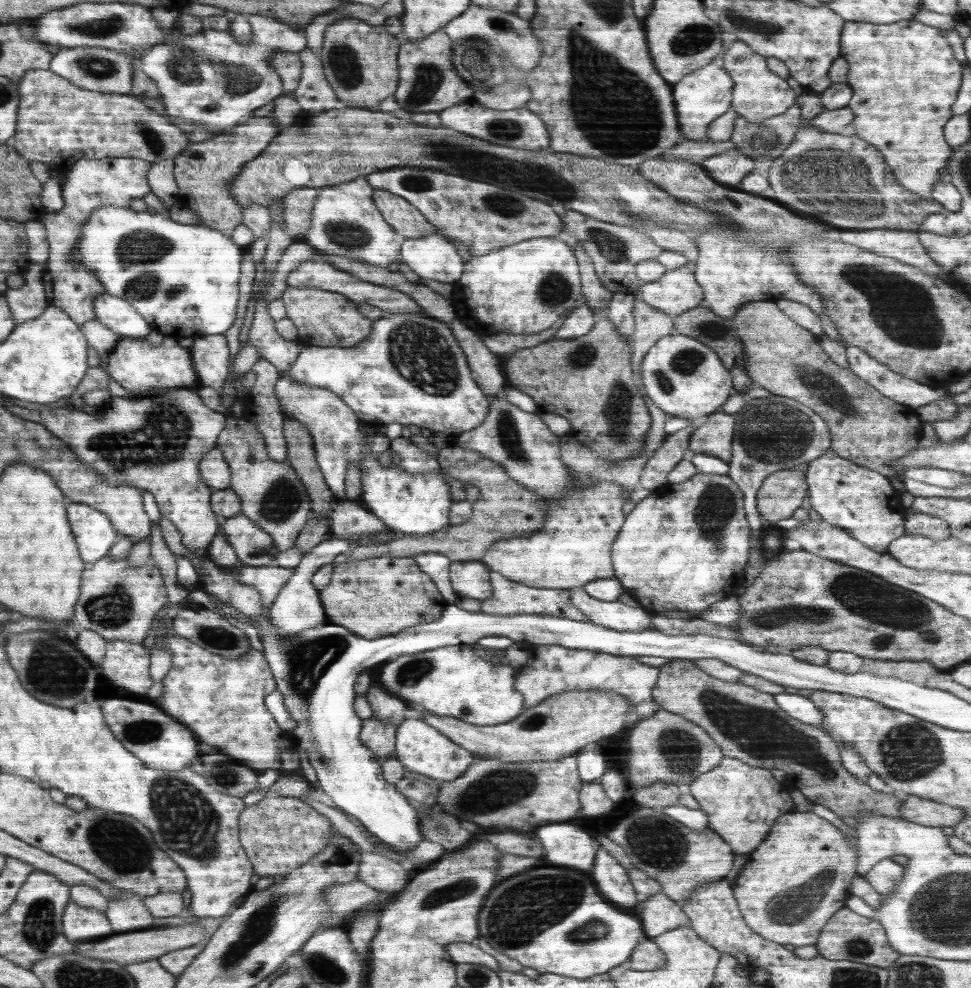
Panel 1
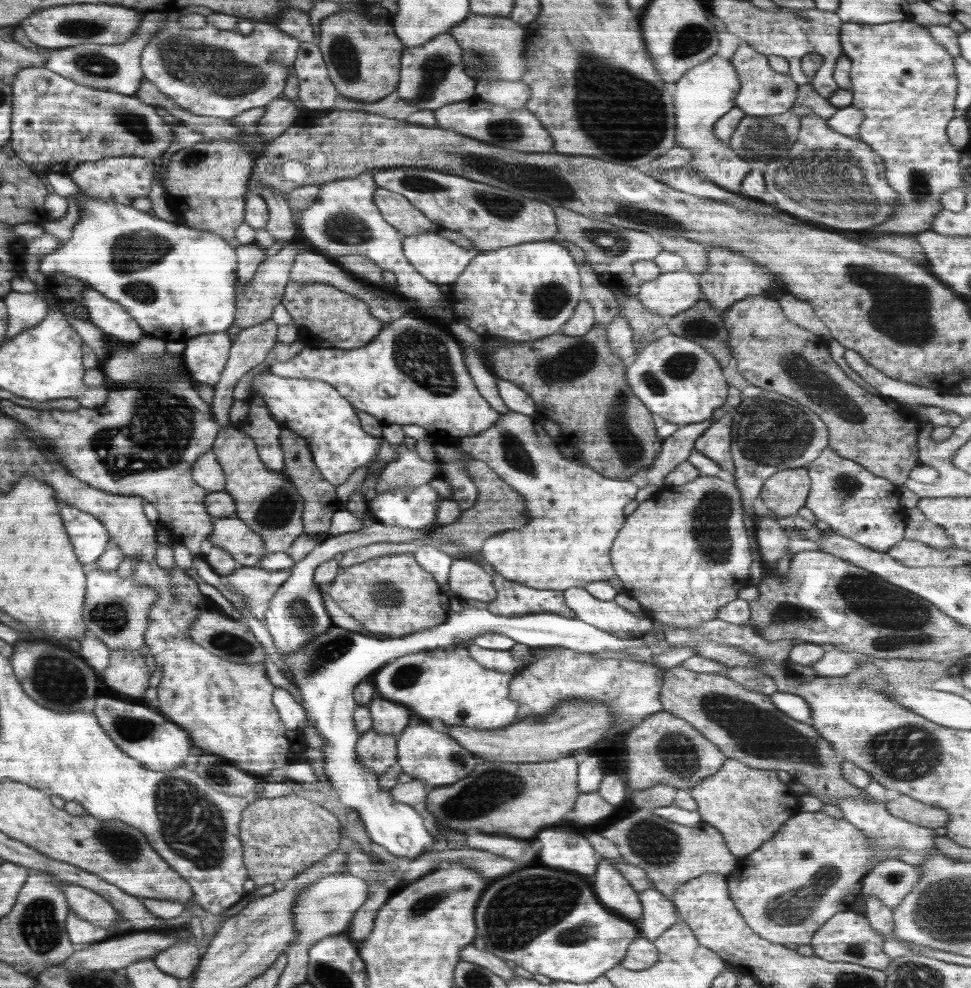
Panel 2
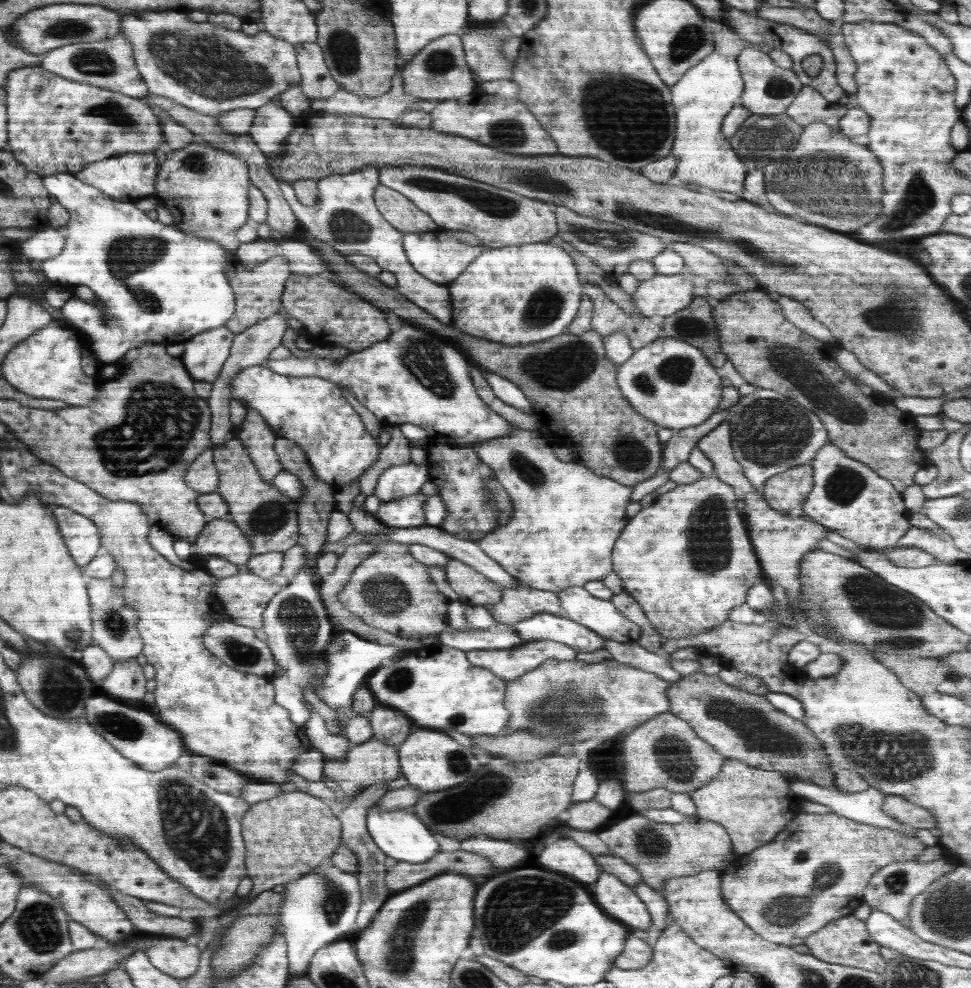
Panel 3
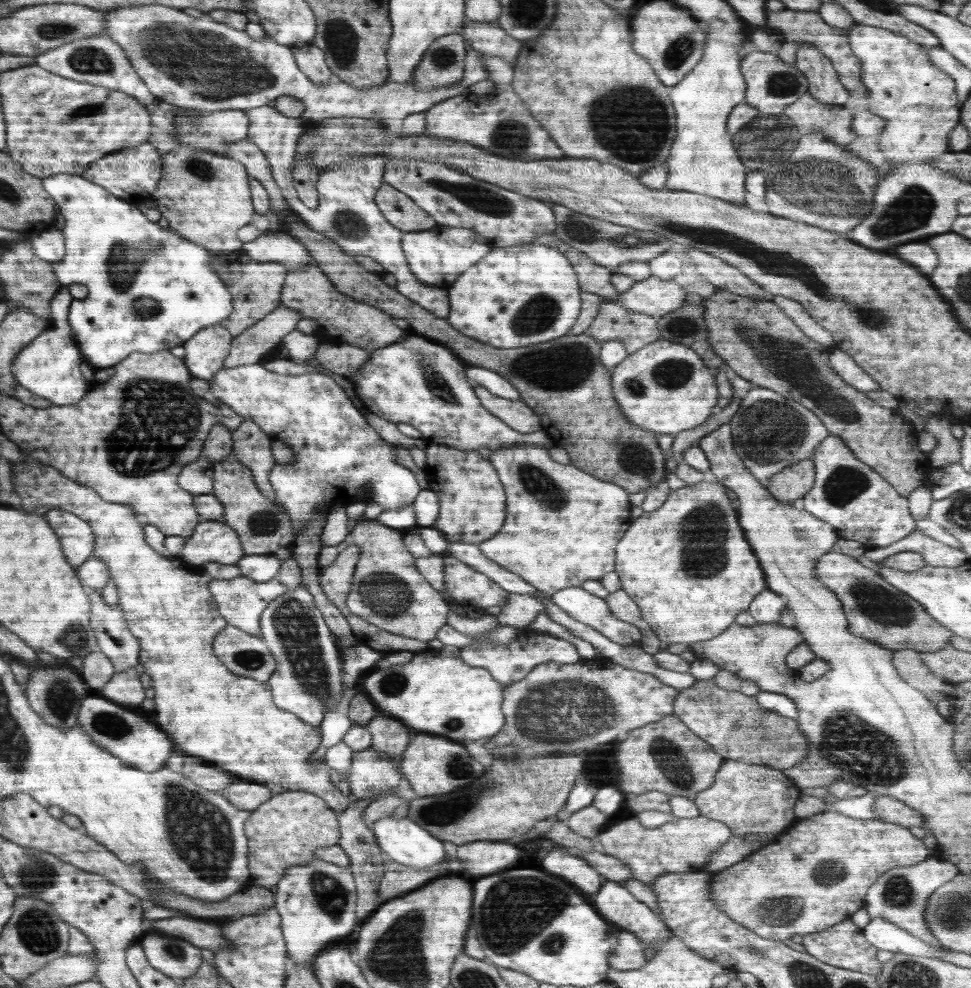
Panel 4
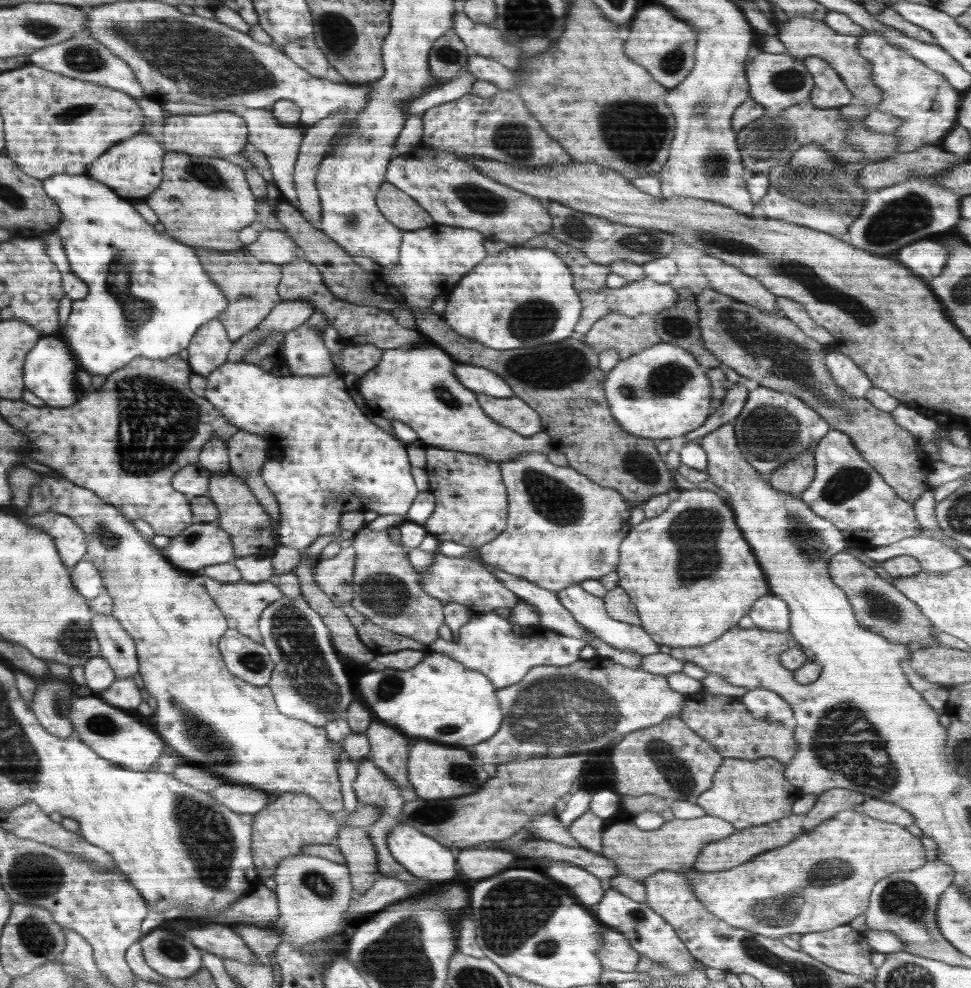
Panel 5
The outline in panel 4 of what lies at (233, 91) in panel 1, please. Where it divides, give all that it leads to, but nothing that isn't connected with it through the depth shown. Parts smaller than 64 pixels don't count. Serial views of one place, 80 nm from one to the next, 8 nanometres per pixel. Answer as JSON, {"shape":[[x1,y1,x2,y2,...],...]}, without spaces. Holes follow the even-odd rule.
{"shape":[[151,4,150,6,129,6,116,10,104,10,107,28,101,32,114,39,116,44,128,54,128,58,135,67,139,77,147,83,147,89,158,98,166,100,168,104,174,104,184,108,198,108,204,112,219,112,223,110,248,110,259,106,272,105,279,96,294,96,305,104,305,112,301,118,303,124,317,123,325,118,356,117,356,118,381,118,381,120,400,120,414,113,426,113,428,108,464,94,469,86,487,79,489,72,481,65,484,54,472,47,467,48,465,56,465,69,463,80,459,84,446,88,418,91,412,84,385,83,382,86,362,90,347,82,334,80,325,86,316,86,296,64,290,47,276,44,270,37,253,39,244,30,236,30,235,27,216,22,208,14,200,18,192,17,176,7]]}

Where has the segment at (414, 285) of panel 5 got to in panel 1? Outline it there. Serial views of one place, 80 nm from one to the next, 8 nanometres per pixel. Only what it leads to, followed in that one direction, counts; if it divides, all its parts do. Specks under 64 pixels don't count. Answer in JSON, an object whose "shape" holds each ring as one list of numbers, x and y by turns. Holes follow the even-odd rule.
{"shape":[[430,234,420,238,405,239,401,245,402,261,408,265,408,268,414,270,414,273,432,278,438,282,454,282,462,277,465,262,458,255,456,246,449,239,439,234]]}

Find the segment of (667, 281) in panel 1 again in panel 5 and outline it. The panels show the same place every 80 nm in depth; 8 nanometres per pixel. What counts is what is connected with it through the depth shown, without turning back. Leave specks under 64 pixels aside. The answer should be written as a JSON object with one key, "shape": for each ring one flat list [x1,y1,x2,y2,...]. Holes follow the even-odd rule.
{"shape":[[646,277,643,280,629,282,626,286,616,290,606,288,604,291,581,291,578,296,581,300,582,313,571,337,580,340,583,340,584,335,607,313,618,312,618,314,624,314,630,318,642,314,656,316,664,310,672,309,678,300,678,294,670,284,652,282]]}

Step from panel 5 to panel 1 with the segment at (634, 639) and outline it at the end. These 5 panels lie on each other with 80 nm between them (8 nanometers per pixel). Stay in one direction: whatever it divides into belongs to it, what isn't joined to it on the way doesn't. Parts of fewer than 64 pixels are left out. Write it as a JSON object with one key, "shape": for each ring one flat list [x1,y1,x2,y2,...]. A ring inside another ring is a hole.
{"shape":[[581,587,569,589,571,601,596,625,620,632,638,632,650,628,651,617,640,606,628,606,620,601,604,602,586,594]]}

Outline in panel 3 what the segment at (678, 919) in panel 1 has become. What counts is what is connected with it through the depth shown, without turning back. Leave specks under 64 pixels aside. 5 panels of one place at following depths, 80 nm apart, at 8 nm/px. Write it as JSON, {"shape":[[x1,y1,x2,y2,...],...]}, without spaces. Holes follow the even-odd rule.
{"shape":[[639,882,634,886,633,890,647,906,648,912,651,914,651,925,642,936,653,948,662,931,671,922,668,903,661,891,657,891,643,882]]}

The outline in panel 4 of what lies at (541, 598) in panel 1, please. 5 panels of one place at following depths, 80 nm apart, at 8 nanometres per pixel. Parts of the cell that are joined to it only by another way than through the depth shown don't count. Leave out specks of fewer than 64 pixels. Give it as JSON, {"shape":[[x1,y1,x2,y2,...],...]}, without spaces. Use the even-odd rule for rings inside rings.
{"shape":[[509,593,508,600,495,617,499,624,522,629,546,609,545,604,534,595]]}

